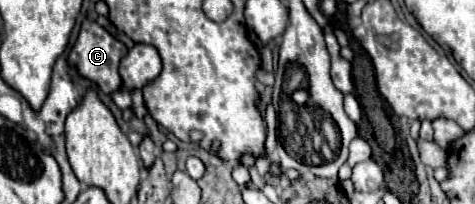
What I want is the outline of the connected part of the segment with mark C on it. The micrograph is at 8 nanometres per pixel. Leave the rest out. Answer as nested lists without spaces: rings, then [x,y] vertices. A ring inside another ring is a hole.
[[[85,21],[81,25],[77,43],[73,45],[73,49],[69,53],[69,63],[75,65],[83,77],[91,79],[103,93],[113,93],[113,91],[117,91],[121,87],[119,61],[123,59],[125,53],[127,53],[127,47],[121,41],[117,41],[111,33],[107,33],[95,21]]]

